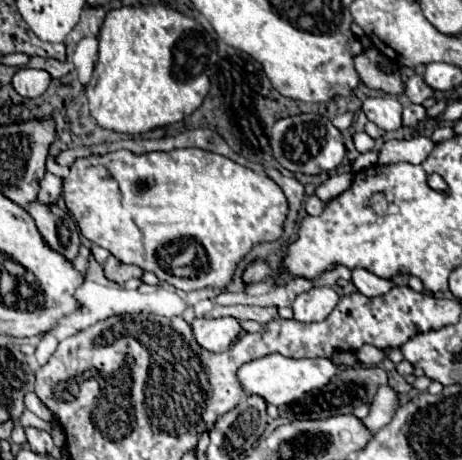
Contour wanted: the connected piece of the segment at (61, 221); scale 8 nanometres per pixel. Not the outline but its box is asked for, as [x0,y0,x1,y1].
[27,200,81,260]

